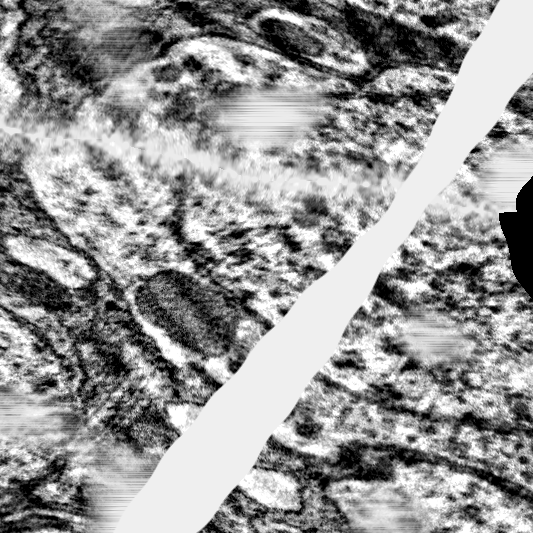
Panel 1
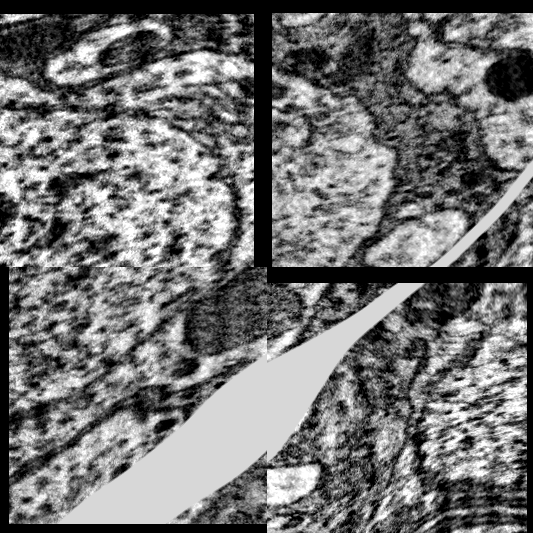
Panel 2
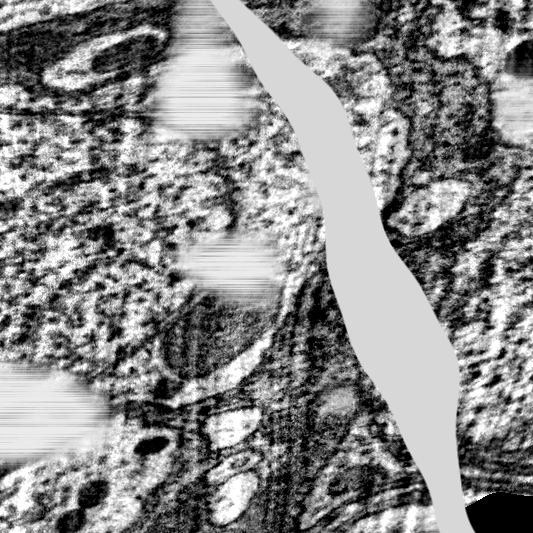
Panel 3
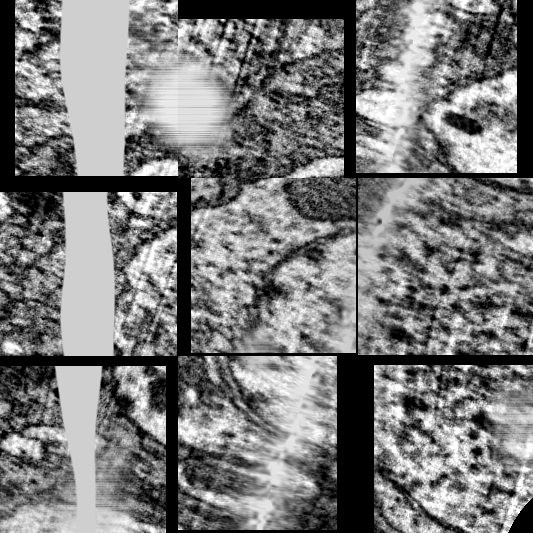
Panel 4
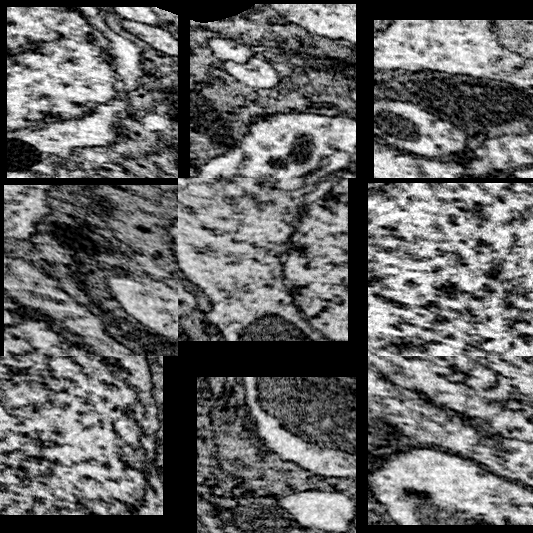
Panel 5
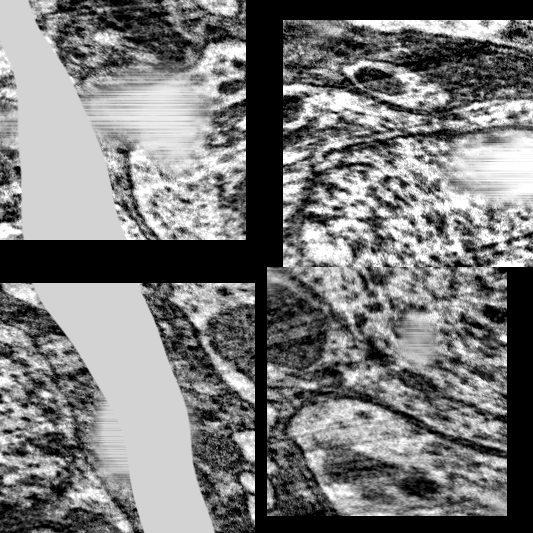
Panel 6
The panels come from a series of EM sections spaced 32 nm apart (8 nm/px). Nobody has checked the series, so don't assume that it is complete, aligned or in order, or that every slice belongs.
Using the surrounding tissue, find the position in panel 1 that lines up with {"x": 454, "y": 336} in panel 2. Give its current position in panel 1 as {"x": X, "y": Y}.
{"x": 44, "y": 320}

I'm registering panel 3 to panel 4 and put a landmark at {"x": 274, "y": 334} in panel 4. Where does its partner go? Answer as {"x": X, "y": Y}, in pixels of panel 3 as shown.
{"x": 197, "y": 166}

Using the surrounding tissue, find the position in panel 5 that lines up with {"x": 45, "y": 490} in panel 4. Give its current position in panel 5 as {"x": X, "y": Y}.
{"x": 272, "y": 24}

